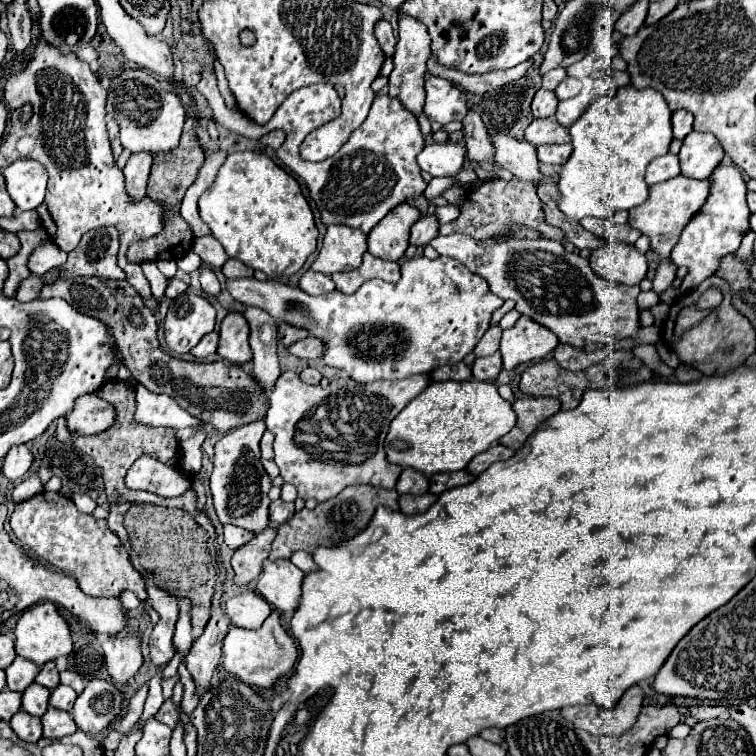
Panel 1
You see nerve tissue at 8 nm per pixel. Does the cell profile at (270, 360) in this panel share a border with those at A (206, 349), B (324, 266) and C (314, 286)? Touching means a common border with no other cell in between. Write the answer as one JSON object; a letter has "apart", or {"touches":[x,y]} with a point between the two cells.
{"A":"apart","B":"apart","C":"apart"}

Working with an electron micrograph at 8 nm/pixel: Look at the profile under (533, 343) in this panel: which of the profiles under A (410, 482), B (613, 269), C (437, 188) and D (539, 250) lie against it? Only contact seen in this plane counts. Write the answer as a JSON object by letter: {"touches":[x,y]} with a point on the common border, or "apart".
{"A":"apart","B":"apart","C":"apart","D":{"touches":[543,326]}}

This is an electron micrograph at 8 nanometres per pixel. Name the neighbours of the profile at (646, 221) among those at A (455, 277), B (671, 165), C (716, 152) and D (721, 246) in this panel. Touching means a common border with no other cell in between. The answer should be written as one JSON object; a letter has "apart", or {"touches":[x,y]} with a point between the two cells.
{"A":"apart","B":{"touches":[664,180]},"C":{"touches":[693,178]},"D":{"touches":[687,223]}}

